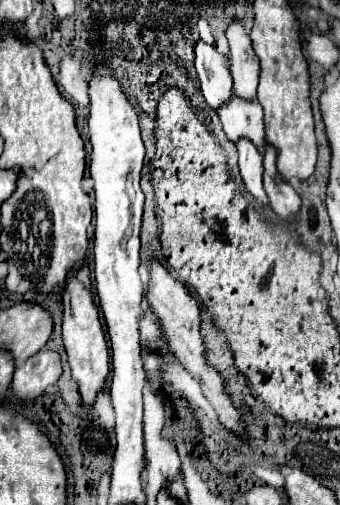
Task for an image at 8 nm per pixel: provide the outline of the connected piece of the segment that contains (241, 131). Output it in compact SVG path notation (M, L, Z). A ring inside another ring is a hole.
M231 95L227 103L223 103L217 109L217 115L223 123L223 131L231 141L237 141L239 137L249 137L259 151L263 153L265 145L265 131L263 131L263 109L259 107L257 99L237 99L237 95Z

